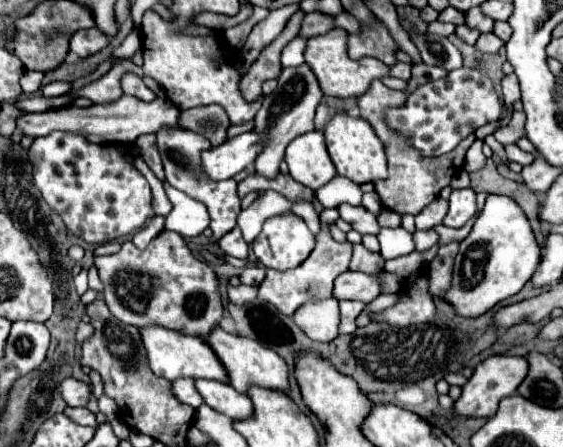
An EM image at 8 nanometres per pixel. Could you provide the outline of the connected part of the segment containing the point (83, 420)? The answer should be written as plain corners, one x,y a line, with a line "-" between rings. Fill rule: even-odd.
66,406
66,408
64,408
64,414
66,414
70,420
74,420
76,424
92,426
92,428
98,426
98,422
94,422
94,414
92,414
88,408
70,408
70,406

